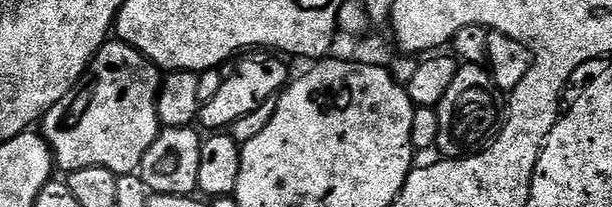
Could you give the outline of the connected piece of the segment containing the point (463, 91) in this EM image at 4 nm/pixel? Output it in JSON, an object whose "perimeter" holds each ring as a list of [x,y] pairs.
{"perimeter":[[[462,63],[458,67],[436,107],[439,118],[436,151],[441,152],[442,157],[459,160],[462,156],[471,156],[480,152],[493,139],[499,128],[496,95],[493,78],[482,65]]]}

